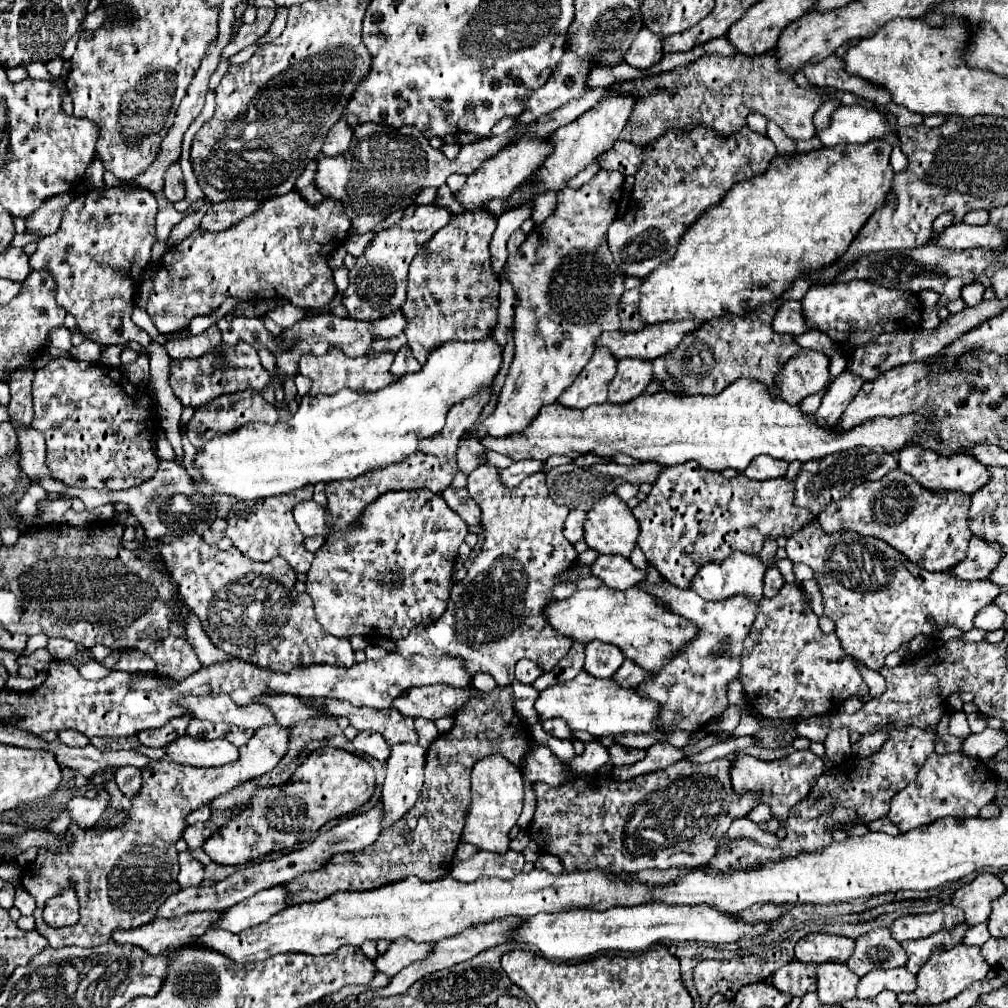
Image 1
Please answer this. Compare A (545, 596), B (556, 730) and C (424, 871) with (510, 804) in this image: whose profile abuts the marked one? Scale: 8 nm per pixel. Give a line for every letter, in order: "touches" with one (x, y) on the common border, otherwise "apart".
A: apart
B: apart
C: touches (469, 784)

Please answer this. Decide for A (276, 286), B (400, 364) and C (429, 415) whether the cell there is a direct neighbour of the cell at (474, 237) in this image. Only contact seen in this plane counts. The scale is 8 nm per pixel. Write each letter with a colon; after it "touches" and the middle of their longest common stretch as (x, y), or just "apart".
A: apart
B: touches (413, 355)
C: touches (453, 339)

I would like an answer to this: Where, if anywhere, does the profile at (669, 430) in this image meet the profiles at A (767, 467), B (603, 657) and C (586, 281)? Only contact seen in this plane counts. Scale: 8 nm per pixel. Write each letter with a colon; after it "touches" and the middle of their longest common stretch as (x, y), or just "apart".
A: touches (769, 456)
B: apart
C: touches (515, 433)

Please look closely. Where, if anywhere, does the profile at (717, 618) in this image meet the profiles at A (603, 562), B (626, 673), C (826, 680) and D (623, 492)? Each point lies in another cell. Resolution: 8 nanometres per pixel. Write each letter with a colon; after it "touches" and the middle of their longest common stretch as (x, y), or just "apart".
A: touches (645, 577)
B: touches (646, 682)
C: touches (746, 637)
D: apart

